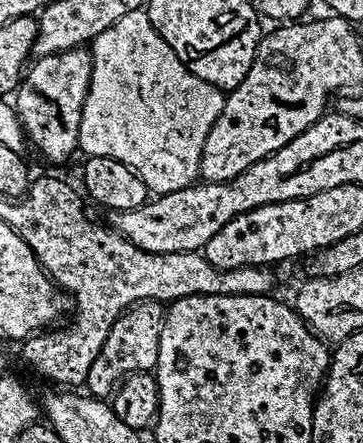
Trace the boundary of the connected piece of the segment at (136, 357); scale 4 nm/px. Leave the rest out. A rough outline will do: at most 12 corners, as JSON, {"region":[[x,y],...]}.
{"region":[[133,303],[108,329],[84,387],[109,400],[158,366],[164,307]]}

